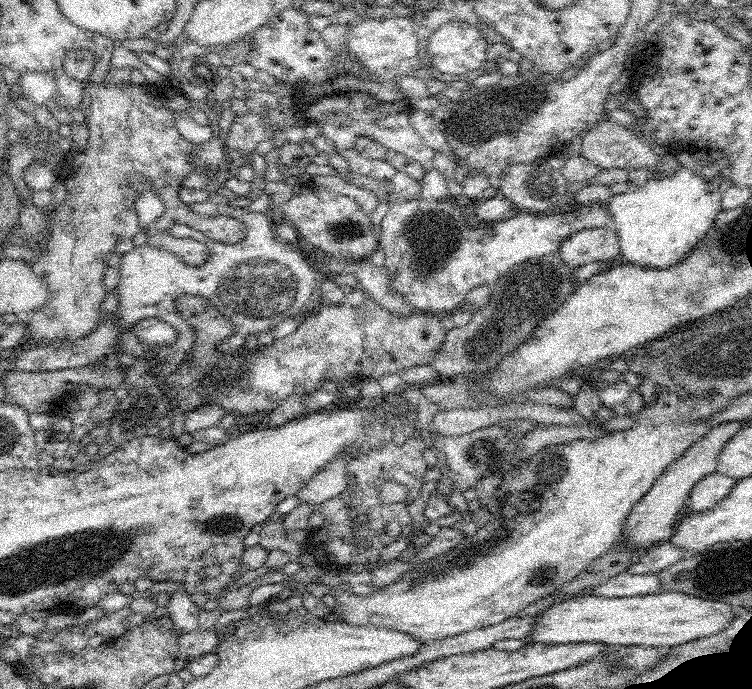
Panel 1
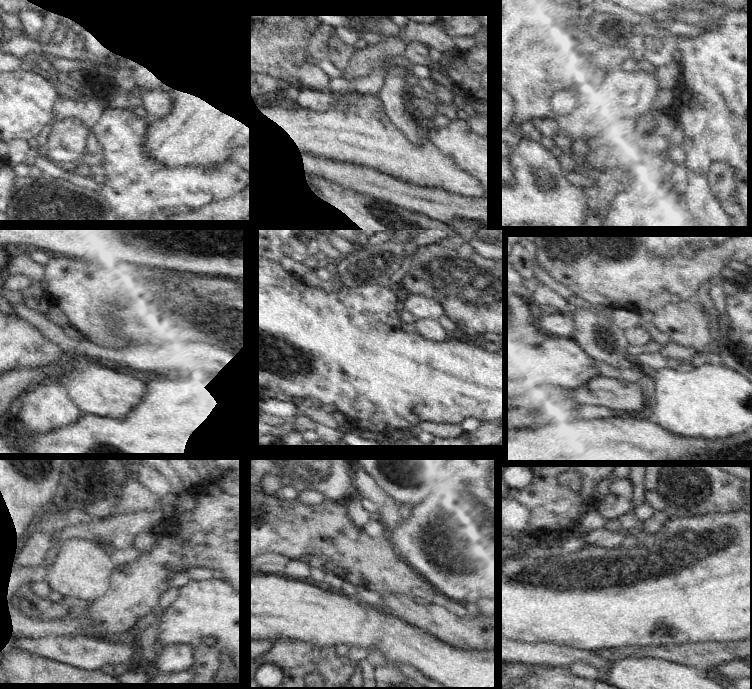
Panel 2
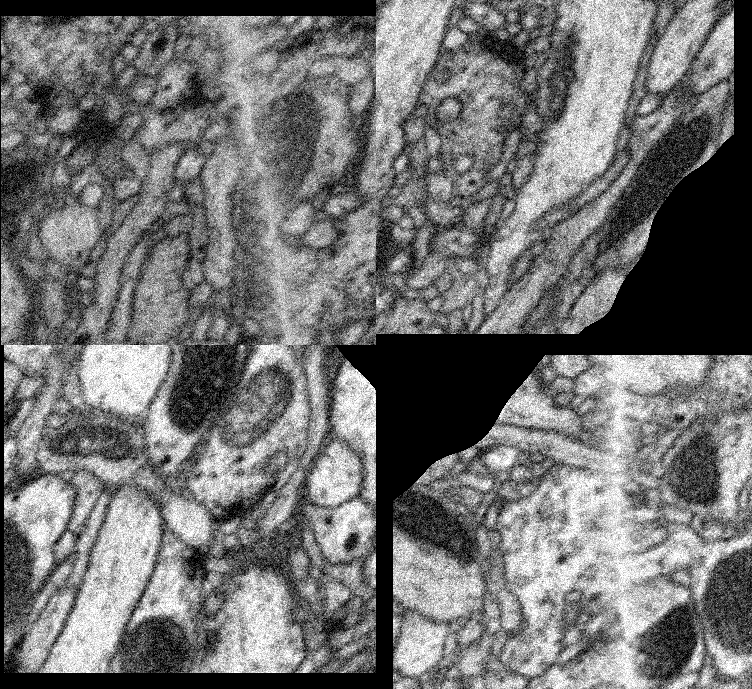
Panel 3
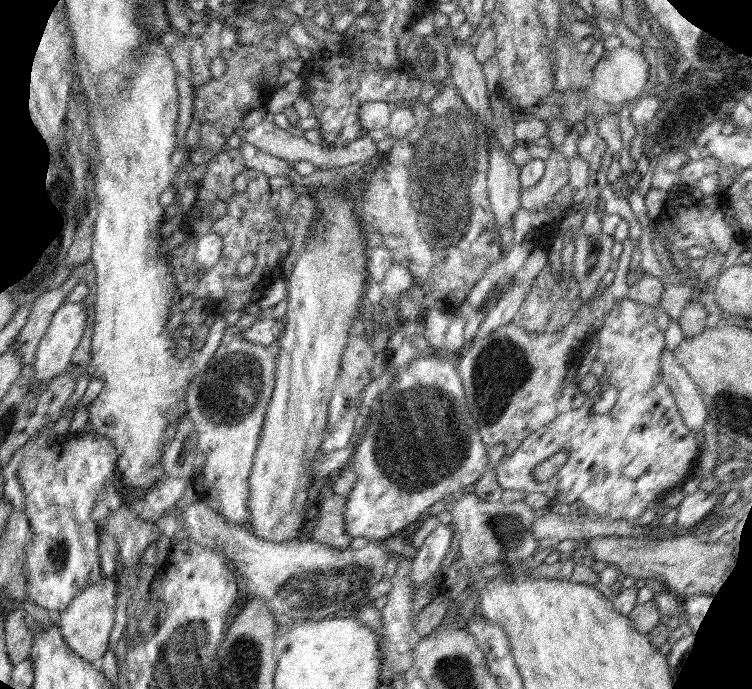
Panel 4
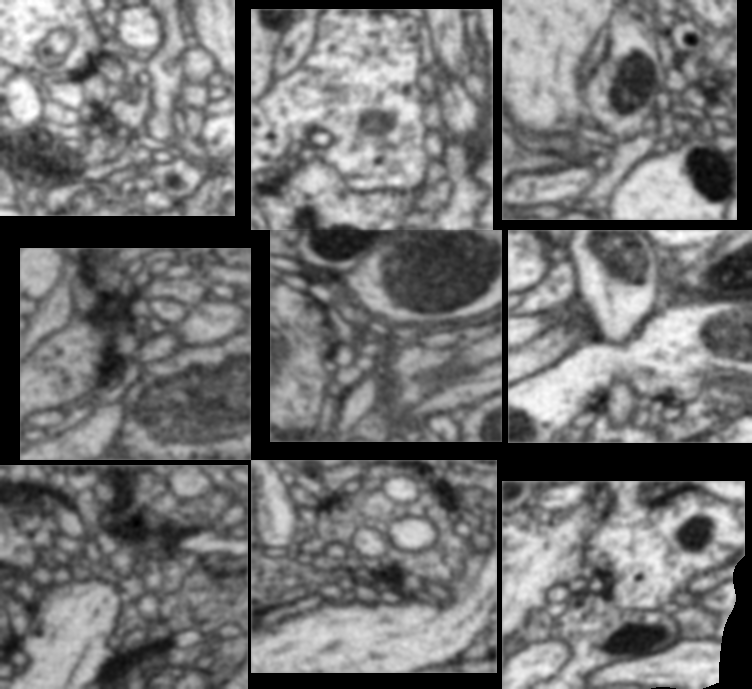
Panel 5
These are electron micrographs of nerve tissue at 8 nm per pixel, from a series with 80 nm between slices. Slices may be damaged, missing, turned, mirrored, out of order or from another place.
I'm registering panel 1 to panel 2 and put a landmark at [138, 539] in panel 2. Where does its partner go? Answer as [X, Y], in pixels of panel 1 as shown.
[49, 236]

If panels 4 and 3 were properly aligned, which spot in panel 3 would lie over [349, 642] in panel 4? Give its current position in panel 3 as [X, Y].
[94, 381]

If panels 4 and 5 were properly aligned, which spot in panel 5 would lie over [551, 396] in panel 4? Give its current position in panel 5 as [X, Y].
[315, 191]

